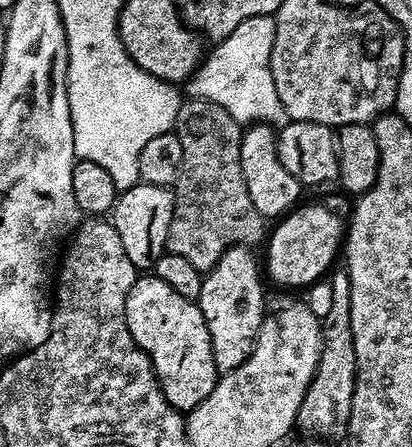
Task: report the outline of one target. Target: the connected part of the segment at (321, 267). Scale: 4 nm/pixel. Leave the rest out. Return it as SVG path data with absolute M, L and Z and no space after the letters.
M324 204L304 205L294 208L280 222L282 225L274 231L273 238L272 233L268 238L269 273L281 285L309 285L319 280L325 272L330 272L329 264L343 245L342 218L331 215Z

